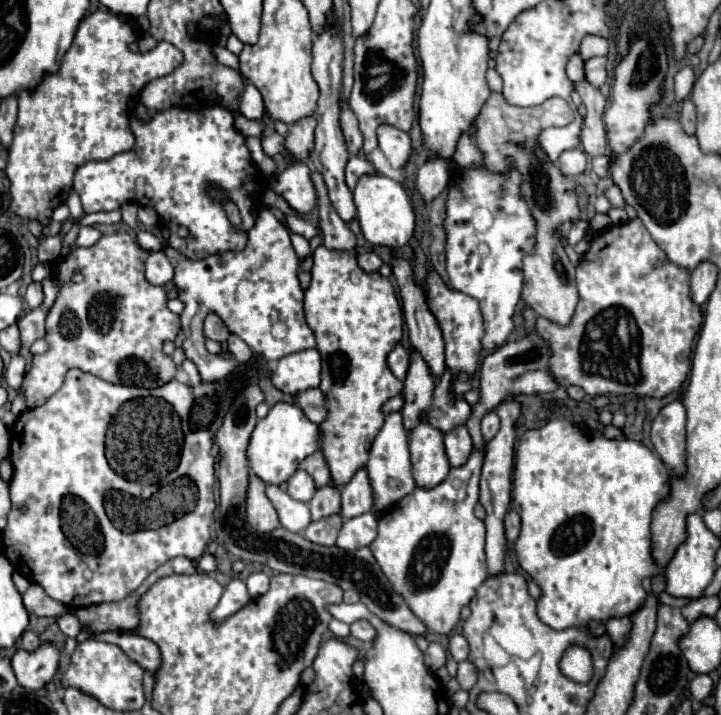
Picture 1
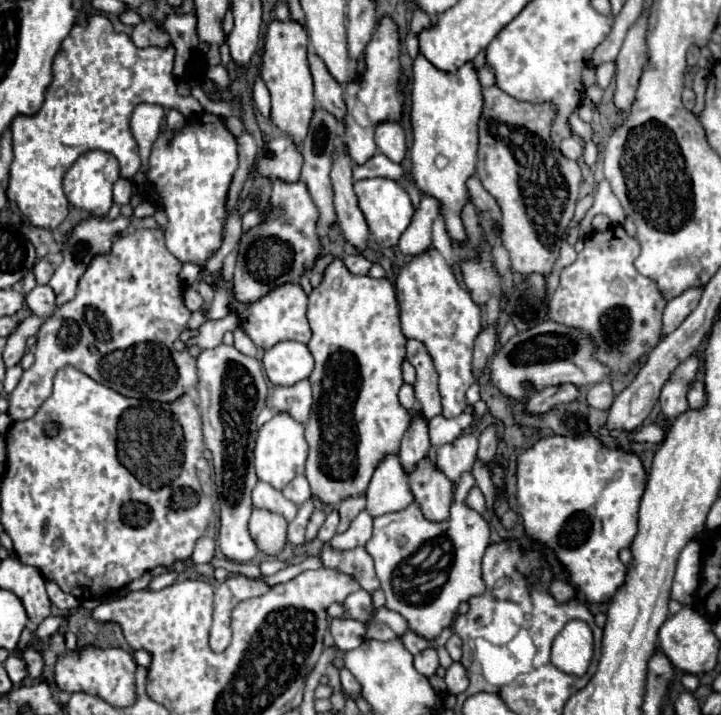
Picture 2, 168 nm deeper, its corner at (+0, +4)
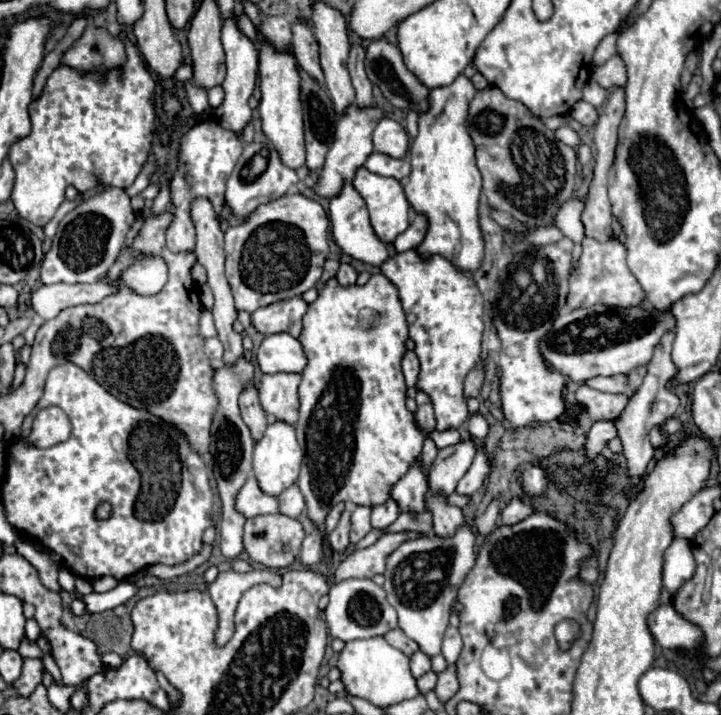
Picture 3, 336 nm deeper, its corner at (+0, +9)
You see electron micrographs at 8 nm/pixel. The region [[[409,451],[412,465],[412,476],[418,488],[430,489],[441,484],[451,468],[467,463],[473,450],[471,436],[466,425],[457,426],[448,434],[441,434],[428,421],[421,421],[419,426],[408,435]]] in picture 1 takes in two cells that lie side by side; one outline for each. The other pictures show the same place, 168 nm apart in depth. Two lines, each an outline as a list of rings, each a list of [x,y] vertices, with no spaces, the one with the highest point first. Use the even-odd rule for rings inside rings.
[[[421,421],[408,435],[408,443],[416,487],[430,489],[441,484],[451,471],[445,454],[444,434],[428,421]]]
[[[466,425],[457,426],[444,435],[444,448],[451,468],[467,463],[473,450],[473,444]]]

